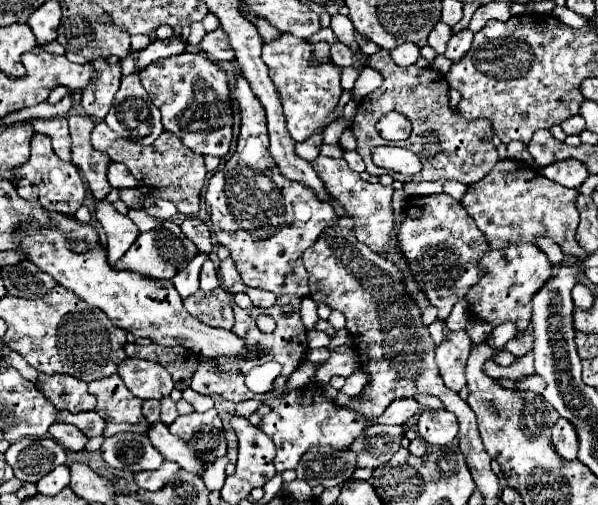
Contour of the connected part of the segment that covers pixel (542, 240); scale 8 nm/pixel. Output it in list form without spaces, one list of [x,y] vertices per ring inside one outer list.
[[[536,237],[536,243],[538,243],[538,247],[548,255],[548,259],[550,259],[552,265],[558,265],[558,263],[564,263],[564,261],[566,261],[562,249],[560,249],[550,237]]]

